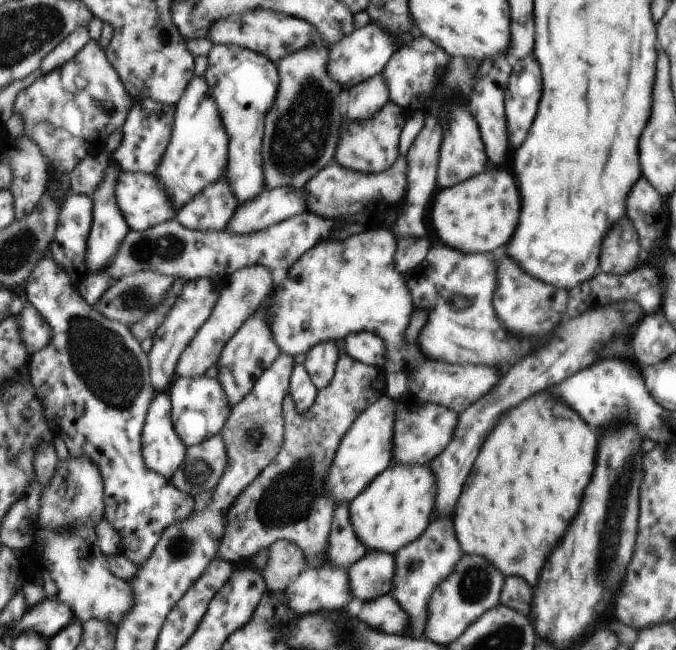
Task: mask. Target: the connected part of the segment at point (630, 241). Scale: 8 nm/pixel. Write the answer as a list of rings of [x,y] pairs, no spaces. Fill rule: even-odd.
[[[624,216],[622,220],[618,220],[618,224],[614,224],[614,228],[610,228],[606,240],[602,242],[600,268],[606,274],[632,272],[638,266],[638,254],[640,254],[640,244],[636,228]]]

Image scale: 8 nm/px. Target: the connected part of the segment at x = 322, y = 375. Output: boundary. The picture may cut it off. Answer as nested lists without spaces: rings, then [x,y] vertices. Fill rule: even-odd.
[[[334,341],[314,345],[306,354],[303,367],[318,390],[330,384],[338,359],[340,359],[340,351],[337,350],[337,344],[334,344]]]

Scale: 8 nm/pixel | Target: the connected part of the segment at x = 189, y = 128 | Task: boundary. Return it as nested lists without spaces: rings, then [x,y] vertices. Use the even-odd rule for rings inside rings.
[[[205,77],[194,78],[177,105],[178,128],[173,128],[174,144],[170,144],[170,156],[166,156],[166,164],[157,168],[158,172],[154,176],[172,197],[179,211],[203,188],[225,176],[230,140],[218,116],[217,104]]]

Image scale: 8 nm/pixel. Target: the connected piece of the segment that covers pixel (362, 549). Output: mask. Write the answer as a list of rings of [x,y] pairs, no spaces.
[[[349,503],[338,504],[333,510],[327,561],[334,567],[349,569],[367,552],[368,549],[361,543],[361,540],[358,540],[354,532],[349,515]]]

